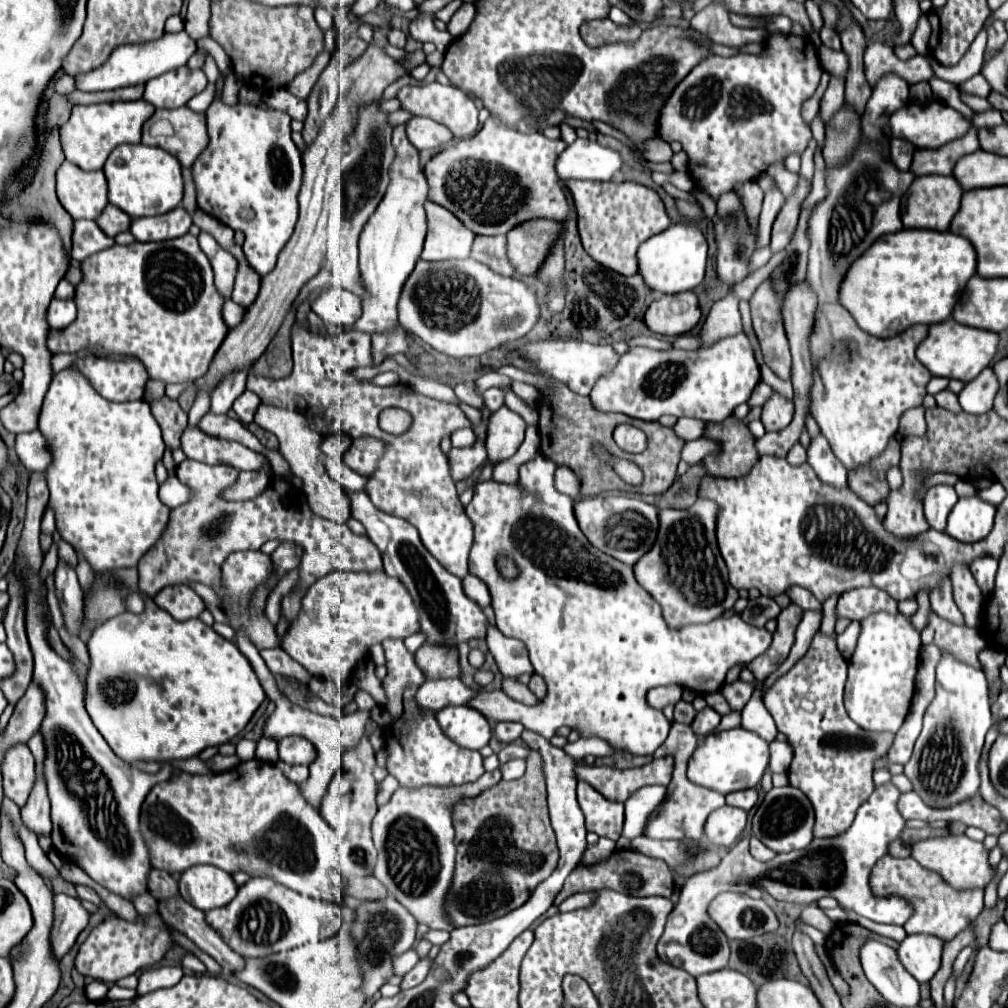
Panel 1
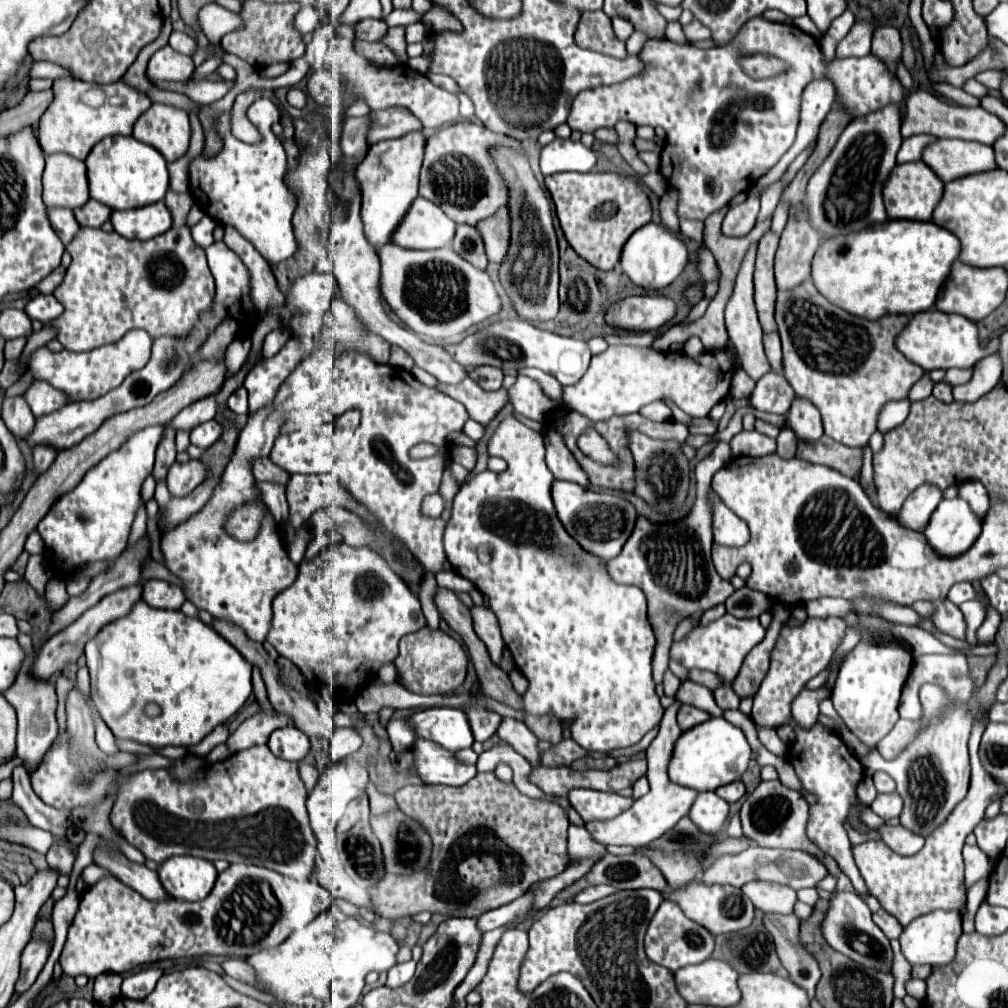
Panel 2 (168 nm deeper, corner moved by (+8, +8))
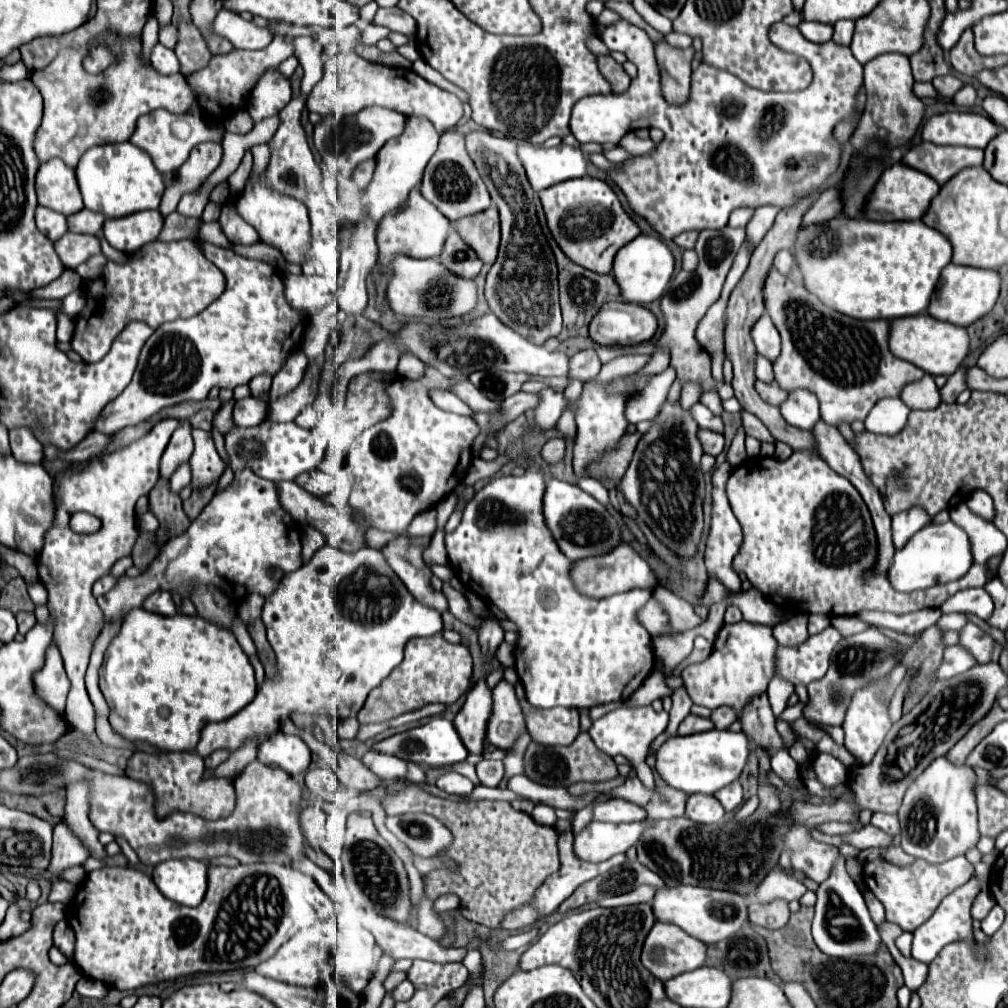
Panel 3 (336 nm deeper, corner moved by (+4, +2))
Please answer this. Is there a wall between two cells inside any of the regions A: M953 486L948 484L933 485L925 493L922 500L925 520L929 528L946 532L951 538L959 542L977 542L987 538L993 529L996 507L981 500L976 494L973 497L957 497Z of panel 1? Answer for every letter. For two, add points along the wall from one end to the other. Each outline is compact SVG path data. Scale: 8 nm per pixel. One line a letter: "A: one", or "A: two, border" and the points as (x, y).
A: two, border (959, 498), (949, 513), (944, 528), (945, 531)

